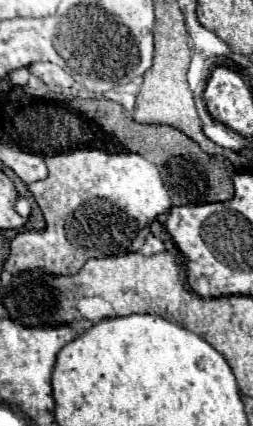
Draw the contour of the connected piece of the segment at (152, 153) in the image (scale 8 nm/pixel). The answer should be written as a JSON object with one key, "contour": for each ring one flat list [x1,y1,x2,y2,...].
{"contour":[[74,99,72,107,96,121,104,131,114,135,128,151,142,155,152,161,168,189,174,205,196,205,196,203,214,203,228,201,232,197,232,179,226,175,222,165,214,163,214,157,204,153,196,141,170,125,142,125,132,119,132,115,110,99]]}

